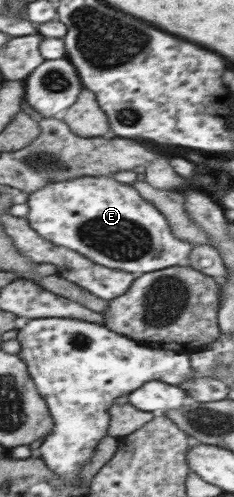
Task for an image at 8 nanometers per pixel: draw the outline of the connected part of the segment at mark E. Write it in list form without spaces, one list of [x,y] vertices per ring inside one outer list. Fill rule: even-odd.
[[[84,176],[72,180],[64,180],[62,182],[51,182],[49,185],[44,186],[44,188],[30,193],[27,204],[29,206],[29,211],[26,218],[32,225],[33,229],[37,231],[39,235],[42,235],[42,238],[49,239],[50,242],[53,242],[58,246],[75,250],[82,256],[93,259],[95,263],[107,266],[113,270],[122,270],[126,273],[136,273],[138,276],[147,273],[155,273],[158,270],[170,269],[172,266],[176,266],[176,264],[182,262],[182,260],[190,254],[190,250],[192,250],[192,244],[190,244],[190,242],[180,240],[174,236],[166,217],[154,206],[154,204],[144,200],[132,185],[118,182],[118,178],[110,176]]]

